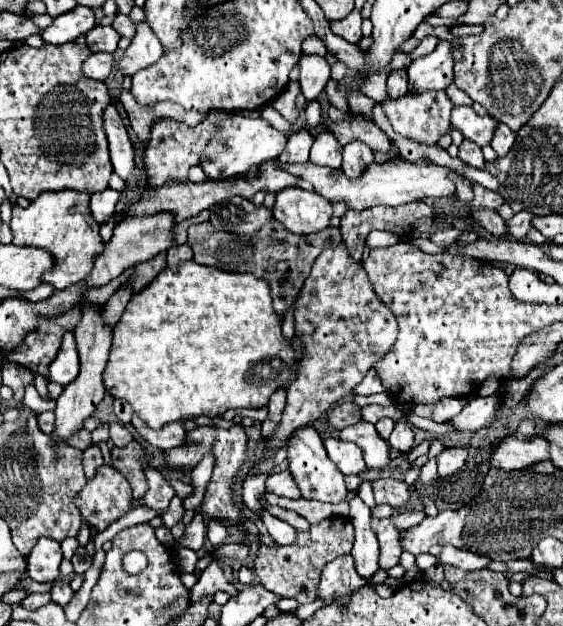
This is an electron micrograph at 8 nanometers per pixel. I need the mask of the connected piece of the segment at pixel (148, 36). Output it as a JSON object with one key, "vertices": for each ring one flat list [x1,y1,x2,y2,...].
{"vertices":[[147,22,137,24,137,34,131,40,131,46,125,50,123,58,117,62,117,68,123,76,133,76,139,70,153,66,163,56,163,48,155,38,151,26]]}

